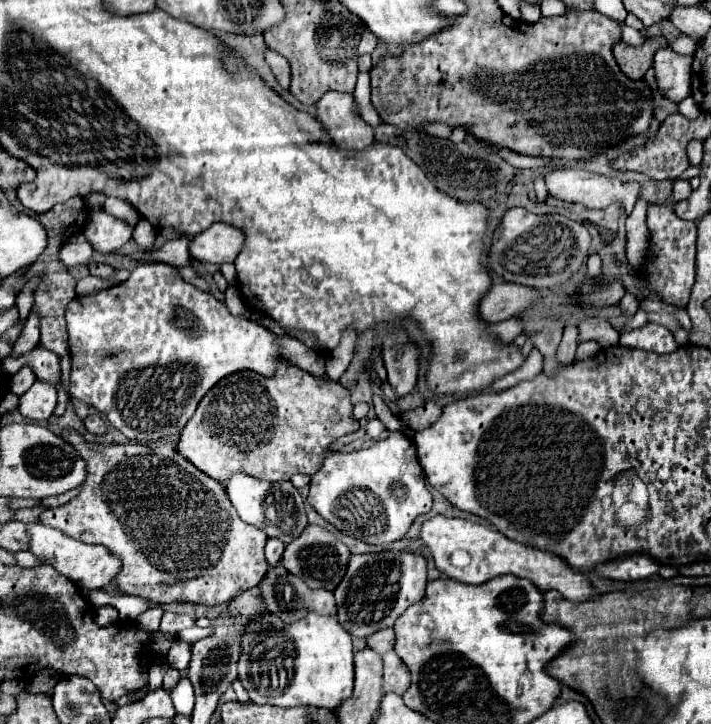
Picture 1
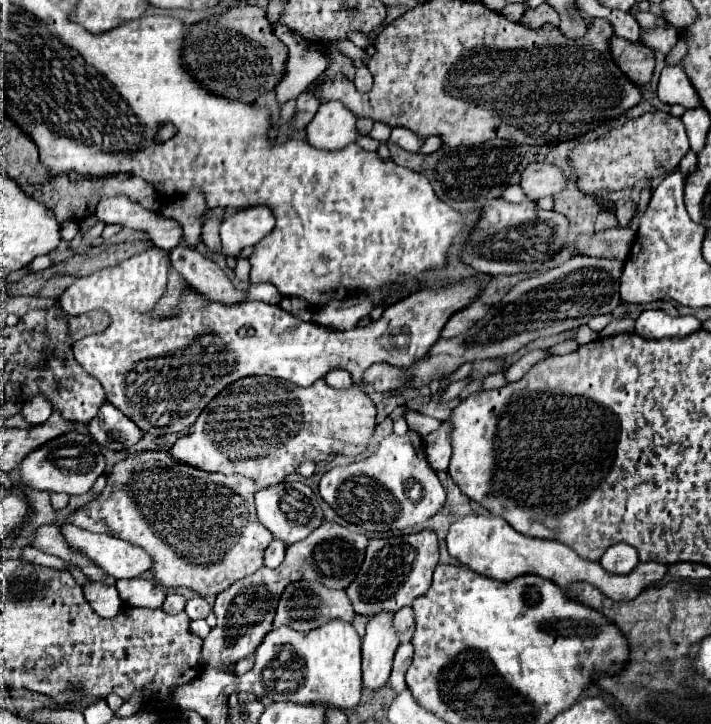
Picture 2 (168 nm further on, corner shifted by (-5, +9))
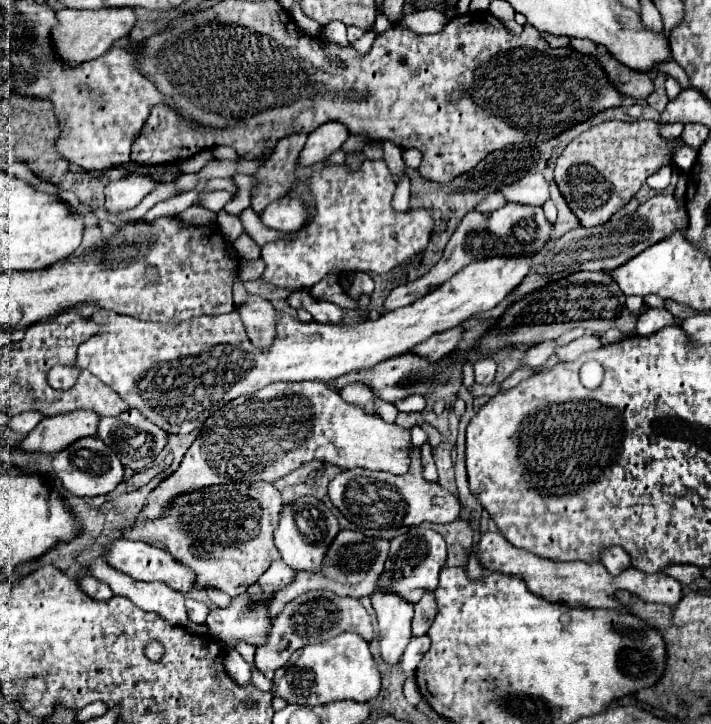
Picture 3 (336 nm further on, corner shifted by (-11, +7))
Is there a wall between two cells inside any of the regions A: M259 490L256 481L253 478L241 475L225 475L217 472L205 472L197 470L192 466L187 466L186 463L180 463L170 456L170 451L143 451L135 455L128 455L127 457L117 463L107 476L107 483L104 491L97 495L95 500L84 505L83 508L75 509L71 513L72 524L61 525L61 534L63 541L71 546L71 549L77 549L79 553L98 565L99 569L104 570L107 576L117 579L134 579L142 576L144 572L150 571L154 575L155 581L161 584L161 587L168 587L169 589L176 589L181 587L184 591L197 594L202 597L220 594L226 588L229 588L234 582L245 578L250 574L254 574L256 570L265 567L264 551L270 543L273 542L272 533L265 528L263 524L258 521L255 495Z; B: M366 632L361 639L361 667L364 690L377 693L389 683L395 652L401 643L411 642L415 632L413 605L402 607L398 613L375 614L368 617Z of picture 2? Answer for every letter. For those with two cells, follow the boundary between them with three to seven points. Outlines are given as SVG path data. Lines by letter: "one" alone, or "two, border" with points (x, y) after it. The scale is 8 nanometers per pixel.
A: two, border (72, 524), (94, 532), (114, 535), (139, 545), (152, 558), (150, 570)
B: two, border (393, 615), (392, 623), (400, 643)

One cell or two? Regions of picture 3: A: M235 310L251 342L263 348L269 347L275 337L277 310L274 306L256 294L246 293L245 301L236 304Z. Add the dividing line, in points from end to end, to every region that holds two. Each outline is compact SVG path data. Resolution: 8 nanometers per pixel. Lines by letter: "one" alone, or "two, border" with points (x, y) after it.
A: one

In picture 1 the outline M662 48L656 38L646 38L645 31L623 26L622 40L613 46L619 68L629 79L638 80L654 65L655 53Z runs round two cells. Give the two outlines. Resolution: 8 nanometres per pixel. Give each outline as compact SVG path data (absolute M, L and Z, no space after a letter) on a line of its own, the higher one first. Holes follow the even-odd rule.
M623 26L622 29L622 41L632 47L641 47L641 44L645 43L645 31L639 31L633 27Z
M646 38L641 47L632 47L619 40L613 46L613 55L619 68L629 79L638 80L654 65L655 53L662 48L656 38Z

